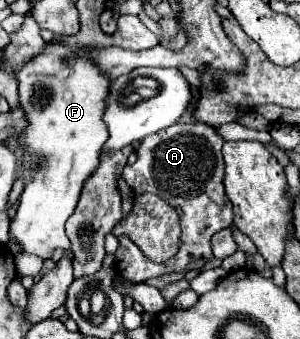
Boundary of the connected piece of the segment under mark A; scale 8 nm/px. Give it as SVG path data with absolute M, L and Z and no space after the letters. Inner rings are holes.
M176 123L168 129L162 129L162 133L146 137L140 143L138 161L134 165L126 165L122 177L134 195L156 193L176 209L182 227L182 245L174 259L158 265L148 261L128 237L120 237L120 247L114 253L114 267L118 277L130 283L146 283L148 279L164 273L184 273L192 261L202 259L208 263L212 259L210 237L216 231L232 225L232 205L224 193L222 183L222 143L224 141L216 135L214 127L206 123Z

